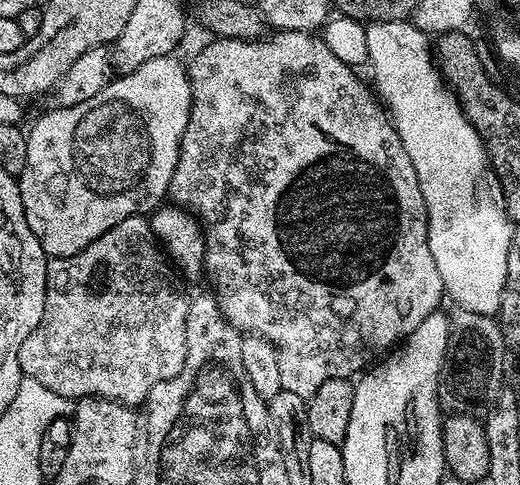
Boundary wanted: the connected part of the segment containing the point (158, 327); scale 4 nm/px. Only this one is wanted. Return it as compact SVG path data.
M137 216L127 218L114 228L110 228L98 240L91 242L82 252L74 256L65 258L49 258L48 271L46 272L46 304L42 312L42 320L26 340L22 340L22 348L18 352L21 375L30 380L38 380L38 384L50 388L50 392L58 392L58 396L66 396L73 400L82 398L109 398L115 402L120 402L124 406L133 408L147 403L150 388L154 384L162 384L162 380L170 380L182 372L182 364L186 360L186 312L188 311L189 299L184 298L184 294L172 283L172 278L168 275L169 263L162 253L155 236L152 235L152 223L147 217Z

